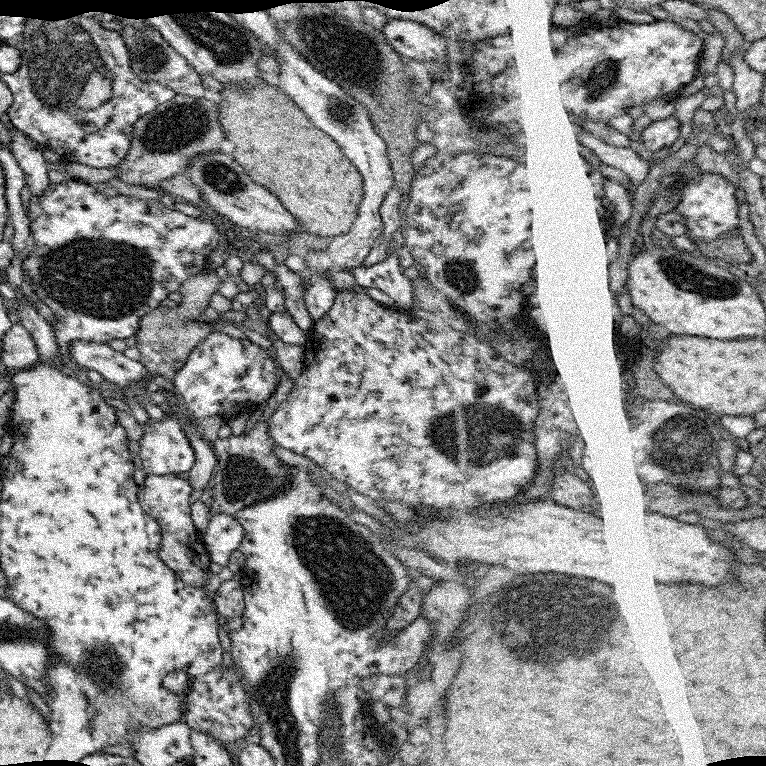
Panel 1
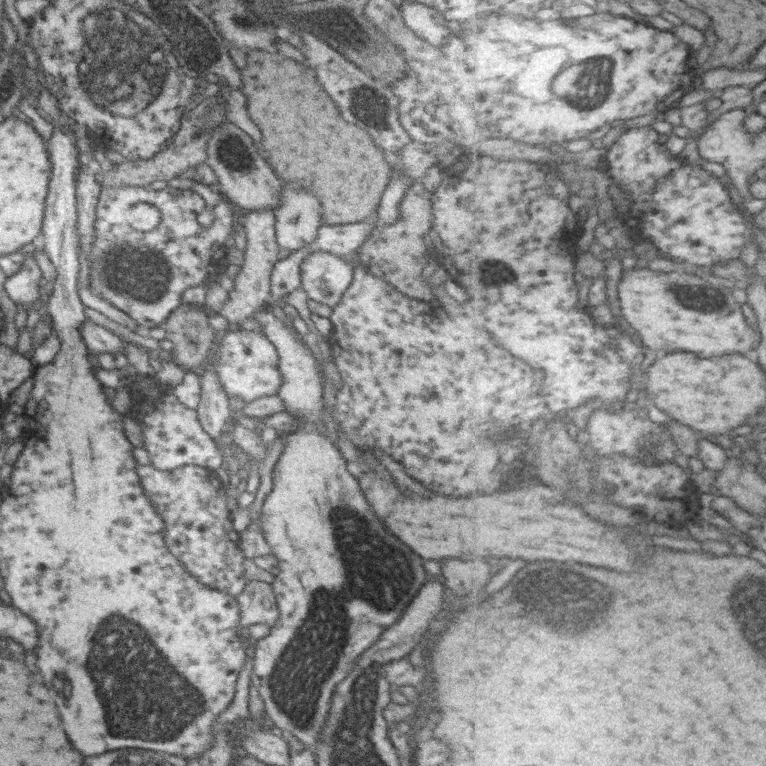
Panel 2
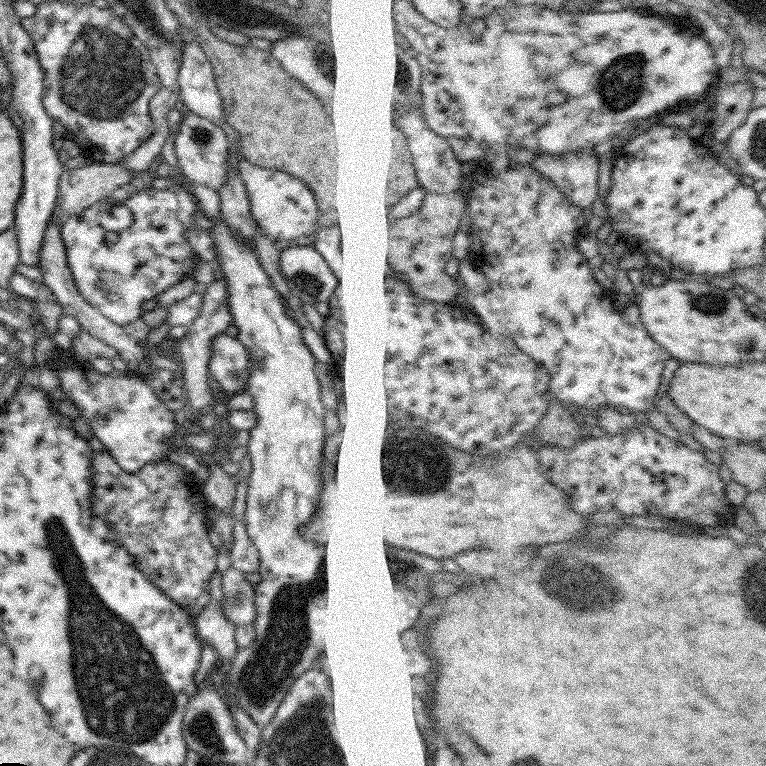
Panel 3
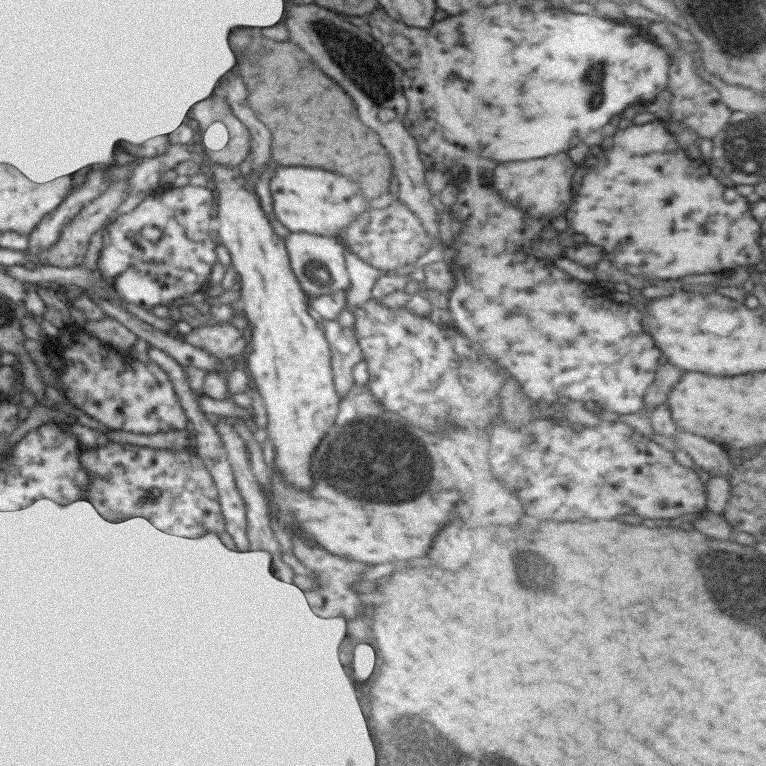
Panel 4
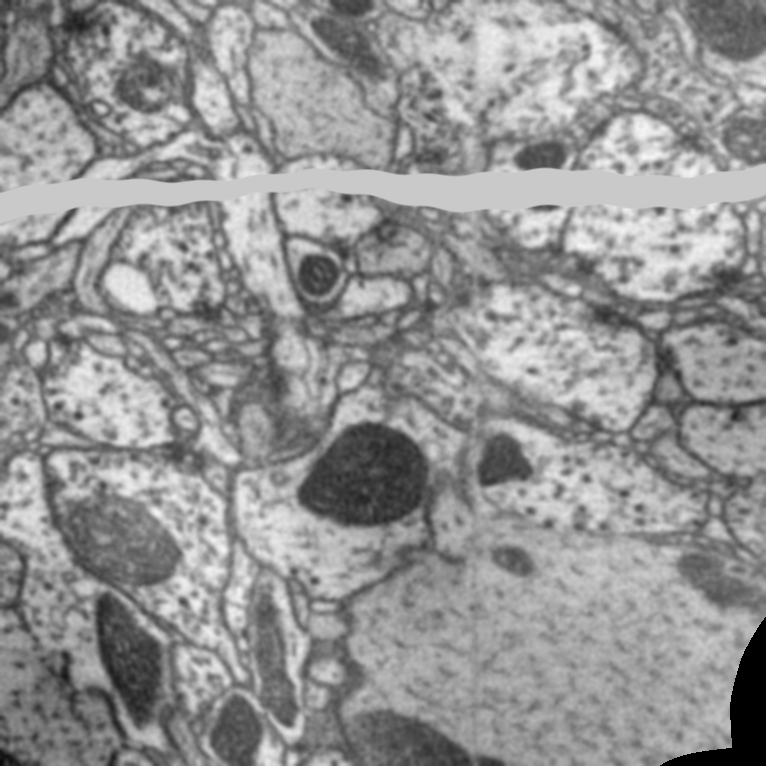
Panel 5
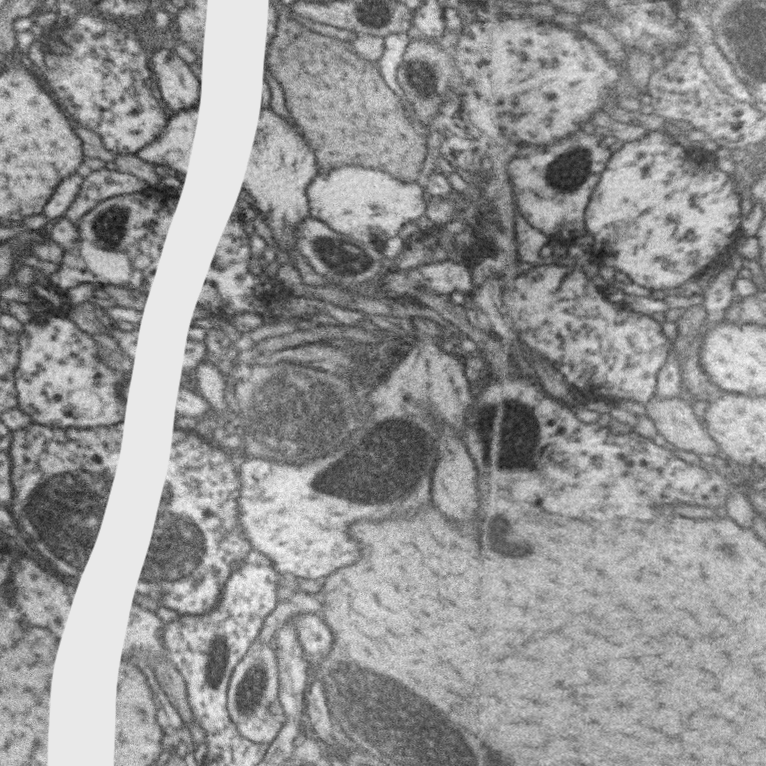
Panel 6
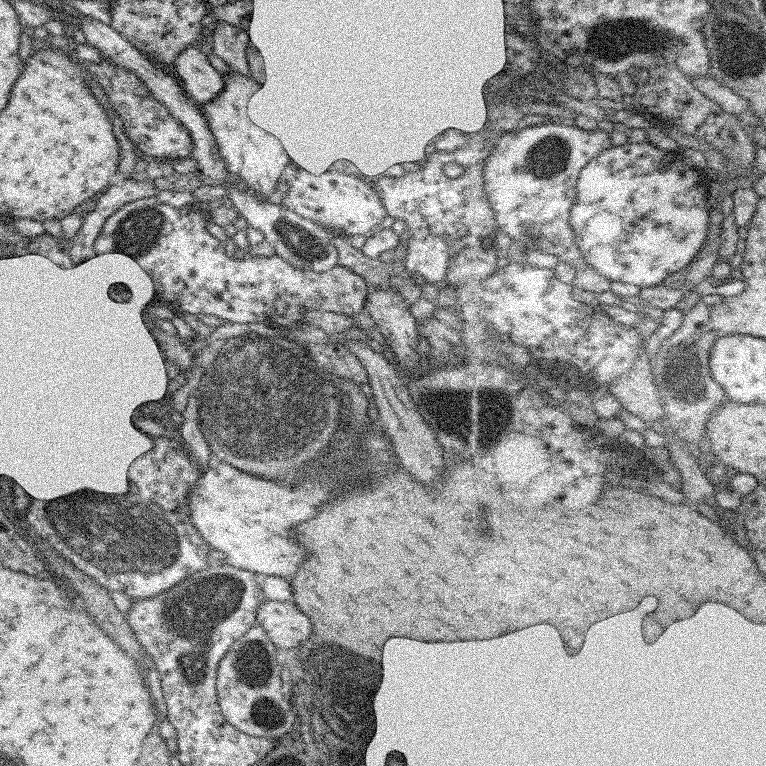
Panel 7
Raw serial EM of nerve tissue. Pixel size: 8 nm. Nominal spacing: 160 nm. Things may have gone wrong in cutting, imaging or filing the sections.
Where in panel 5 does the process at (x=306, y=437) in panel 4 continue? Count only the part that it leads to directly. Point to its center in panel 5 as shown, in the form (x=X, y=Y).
(x=305, y=368)

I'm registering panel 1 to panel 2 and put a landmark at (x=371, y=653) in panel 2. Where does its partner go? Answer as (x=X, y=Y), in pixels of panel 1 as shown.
(x=338, y=661)

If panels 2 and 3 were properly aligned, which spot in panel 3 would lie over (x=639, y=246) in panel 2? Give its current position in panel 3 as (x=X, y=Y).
(x=648, y=245)

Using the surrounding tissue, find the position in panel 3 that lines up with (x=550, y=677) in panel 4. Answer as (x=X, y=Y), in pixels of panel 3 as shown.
(x=577, y=675)

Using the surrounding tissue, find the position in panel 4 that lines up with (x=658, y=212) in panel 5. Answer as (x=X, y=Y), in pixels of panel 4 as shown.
(x=658, y=196)

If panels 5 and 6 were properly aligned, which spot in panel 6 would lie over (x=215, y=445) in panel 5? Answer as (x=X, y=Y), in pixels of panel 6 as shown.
(x=241, y=432)

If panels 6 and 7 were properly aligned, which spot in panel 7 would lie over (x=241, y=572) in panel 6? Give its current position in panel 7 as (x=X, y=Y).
(x=224, y=569)

